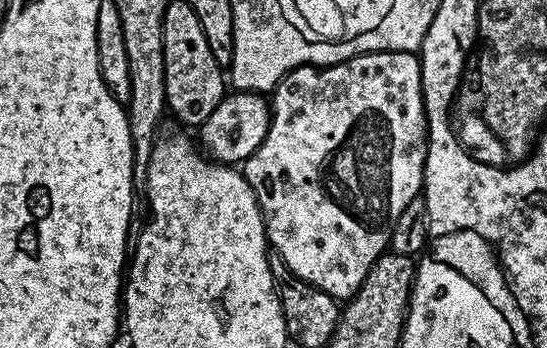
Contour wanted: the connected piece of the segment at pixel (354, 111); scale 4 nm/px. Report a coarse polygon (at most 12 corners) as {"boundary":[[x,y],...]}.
{"boundary":[[413,52],[288,72],[242,165],[285,266],[357,294],[423,190]]}

